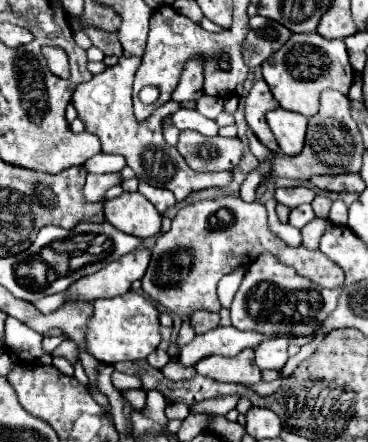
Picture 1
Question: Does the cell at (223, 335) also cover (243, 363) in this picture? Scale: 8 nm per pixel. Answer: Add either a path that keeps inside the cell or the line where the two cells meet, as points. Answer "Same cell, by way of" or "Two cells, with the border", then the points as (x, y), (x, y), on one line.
Two cells, with the border (195, 367), (195, 365), (200, 360), (203, 360), (208, 356), (220, 355), (228, 358), (233, 358), (246, 348), (255, 349)

